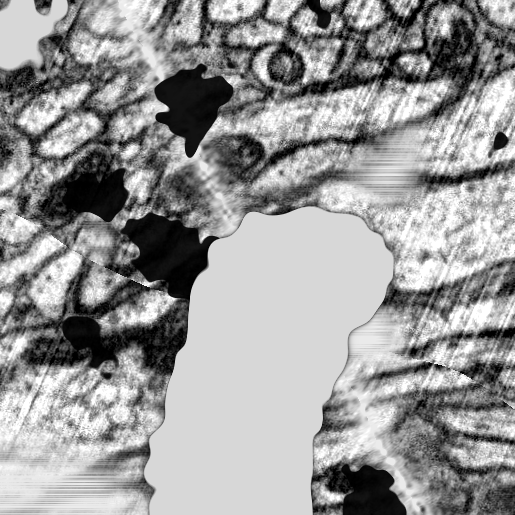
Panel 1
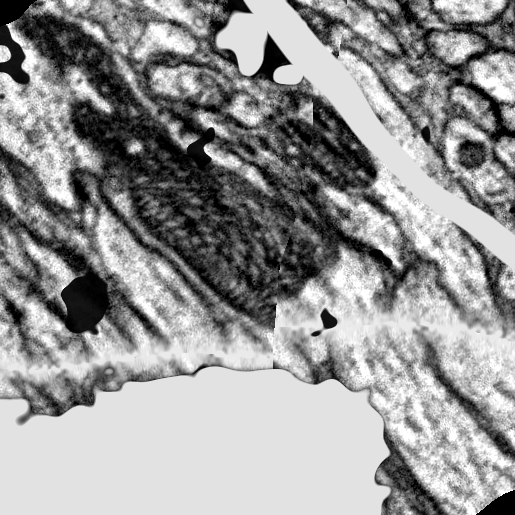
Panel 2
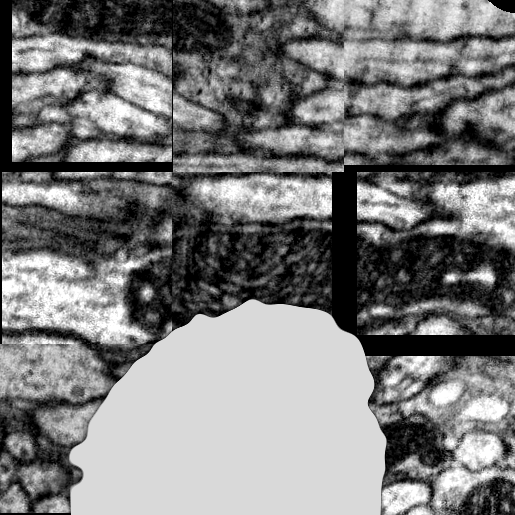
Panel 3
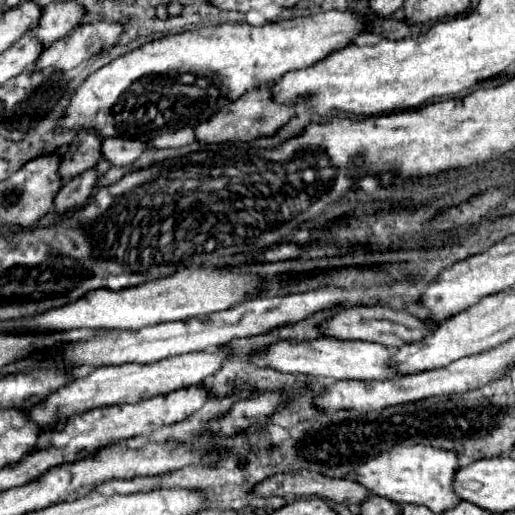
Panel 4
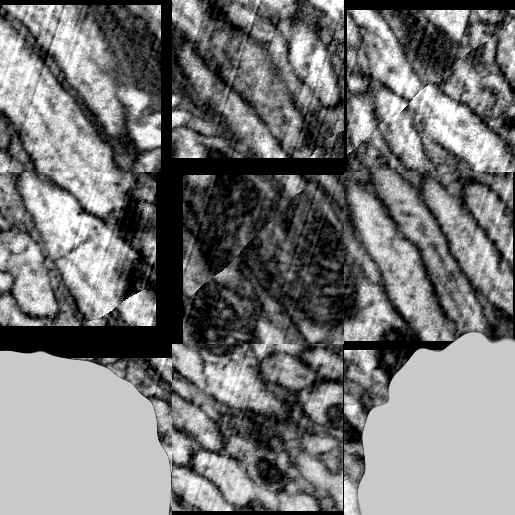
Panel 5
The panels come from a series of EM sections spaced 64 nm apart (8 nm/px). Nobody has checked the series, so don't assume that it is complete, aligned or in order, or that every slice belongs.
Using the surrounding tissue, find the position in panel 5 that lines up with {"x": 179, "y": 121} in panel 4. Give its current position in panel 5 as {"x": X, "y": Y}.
{"x": 220, "y": 294}

